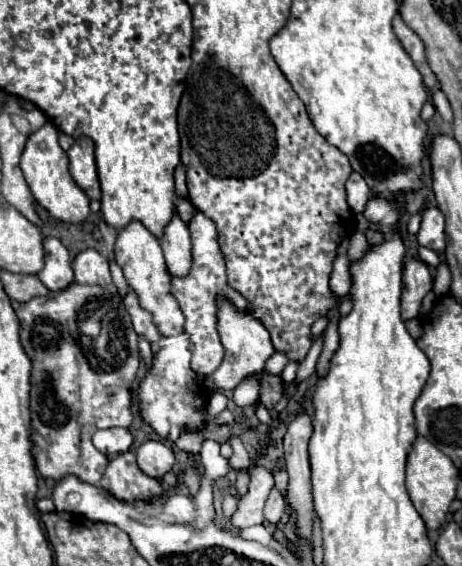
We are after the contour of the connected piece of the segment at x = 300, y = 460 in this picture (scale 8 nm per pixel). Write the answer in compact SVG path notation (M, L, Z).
M299 413L287 427L285 437L283 437L283 447L285 447L285 467L289 473L289 483L287 483L287 501L291 509L295 511L295 527L297 535L311 543L313 535L313 517L316 517L315 507L313 507L313 493L311 493L311 463L307 457L307 445L313 433L311 417L307 413Z

